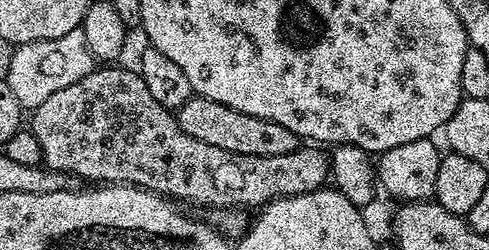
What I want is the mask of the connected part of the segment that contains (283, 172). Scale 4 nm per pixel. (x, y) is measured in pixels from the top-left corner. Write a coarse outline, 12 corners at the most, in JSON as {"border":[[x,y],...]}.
{"border":[[96,67],[30,113],[43,164],[203,210],[309,194],[328,153],[189,138],[139,74]]}

